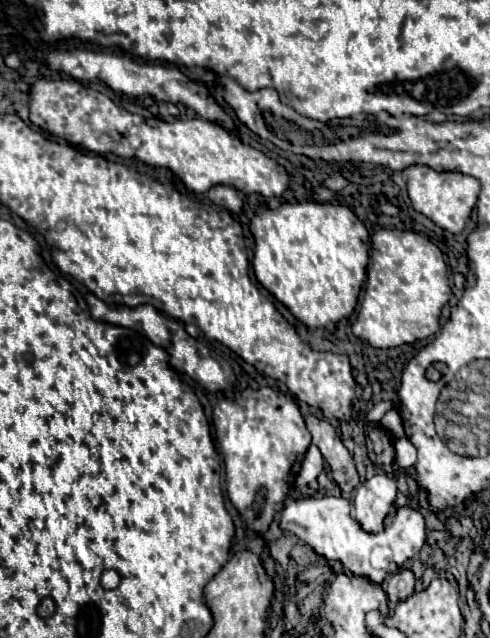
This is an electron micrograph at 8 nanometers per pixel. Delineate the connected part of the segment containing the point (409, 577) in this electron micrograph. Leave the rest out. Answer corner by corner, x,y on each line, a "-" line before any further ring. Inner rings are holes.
403,569
395,575
391,575
387,579
387,597
391,603
397,603
397,601
403,601
407,599
409,595
413,595
413,585
415,585
415,577
409,569

